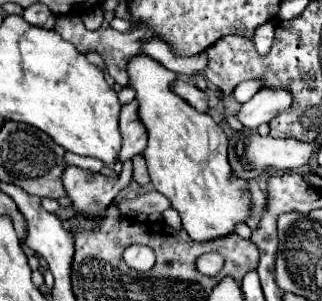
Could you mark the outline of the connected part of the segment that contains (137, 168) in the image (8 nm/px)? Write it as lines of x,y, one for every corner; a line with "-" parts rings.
136,155
132,161
134,161
134,179
136,179
140,185
150,183
150,177
148,177
148,169
146,169
144,157
142,157
142,155

